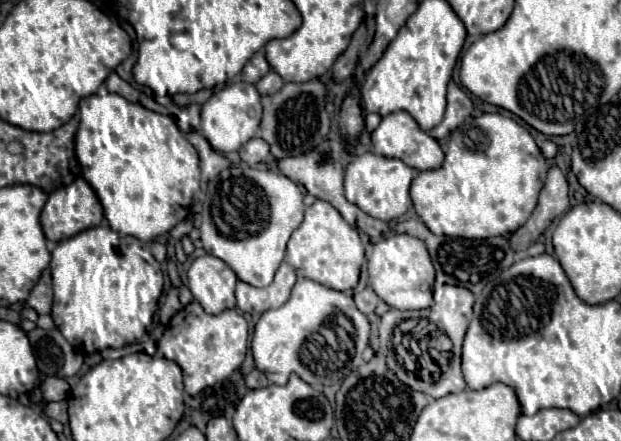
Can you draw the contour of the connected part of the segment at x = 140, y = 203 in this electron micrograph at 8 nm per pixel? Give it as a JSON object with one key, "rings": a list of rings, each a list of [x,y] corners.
{"rings":[[[93,94],[79,102],[81,122],[75,136],[75,154],[79,158],[83,178],[97,192],[109,226],[121,236],[135,236],[141,242],[167,234],[181,222],[191,206],[193,194],[199,190],[199,158],[177,124],[163,114],[133,104],[119,94]]]}

